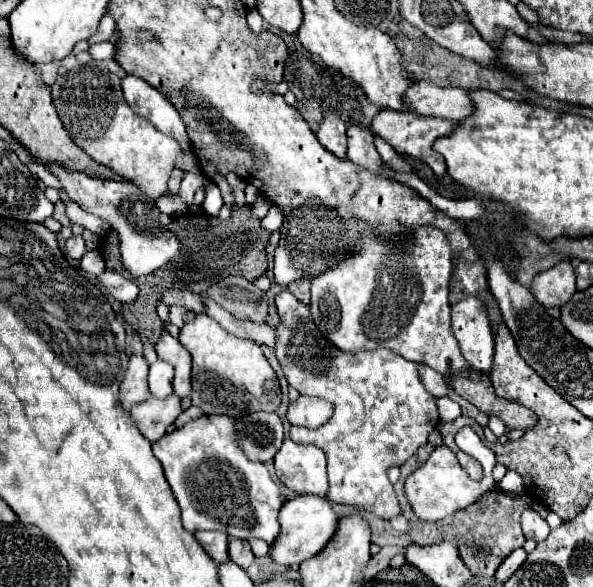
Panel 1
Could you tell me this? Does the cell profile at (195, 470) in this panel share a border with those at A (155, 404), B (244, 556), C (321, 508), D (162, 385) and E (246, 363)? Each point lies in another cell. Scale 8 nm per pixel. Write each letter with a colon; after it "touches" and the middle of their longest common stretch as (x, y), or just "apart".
A: touches (159, 438)
B: touches (238, 538)
C: touches (278, 524)
D: apart
E: touches (220, 413)

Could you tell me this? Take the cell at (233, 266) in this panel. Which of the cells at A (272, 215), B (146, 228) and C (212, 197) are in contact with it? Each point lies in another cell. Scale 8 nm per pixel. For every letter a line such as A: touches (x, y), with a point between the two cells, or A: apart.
A: touches (264, 228)
B: touches (172, 259)
C: touches (208, 214)

